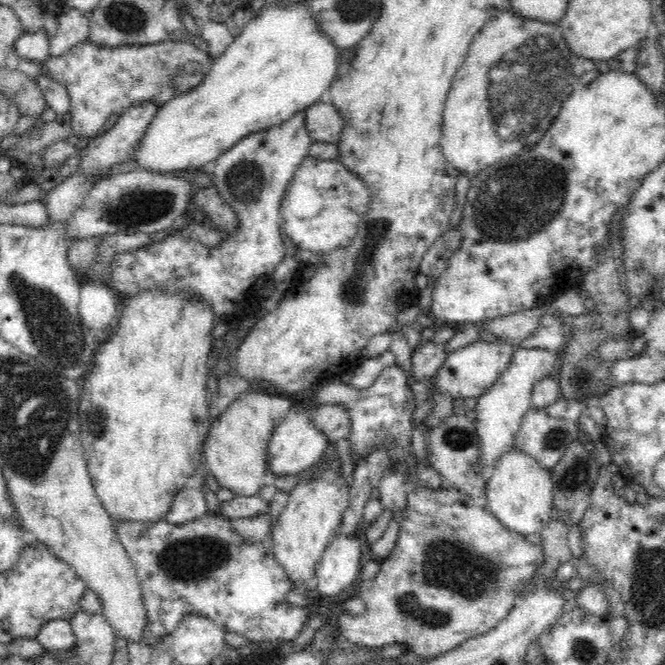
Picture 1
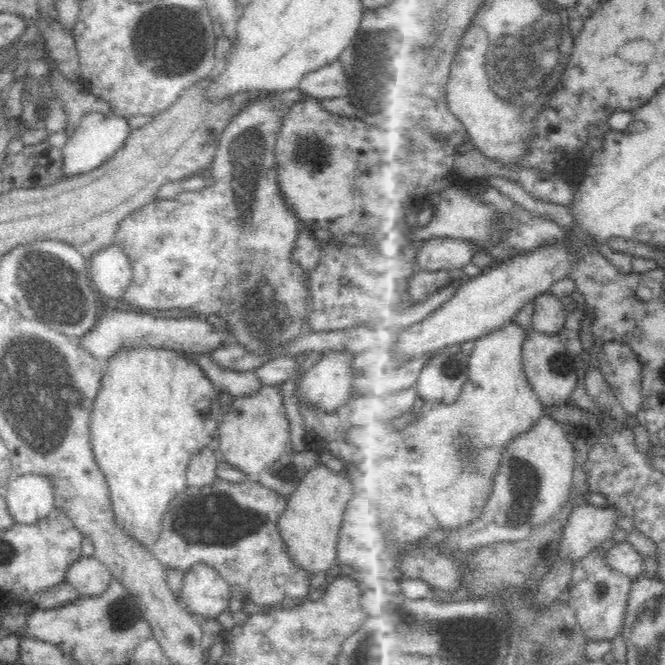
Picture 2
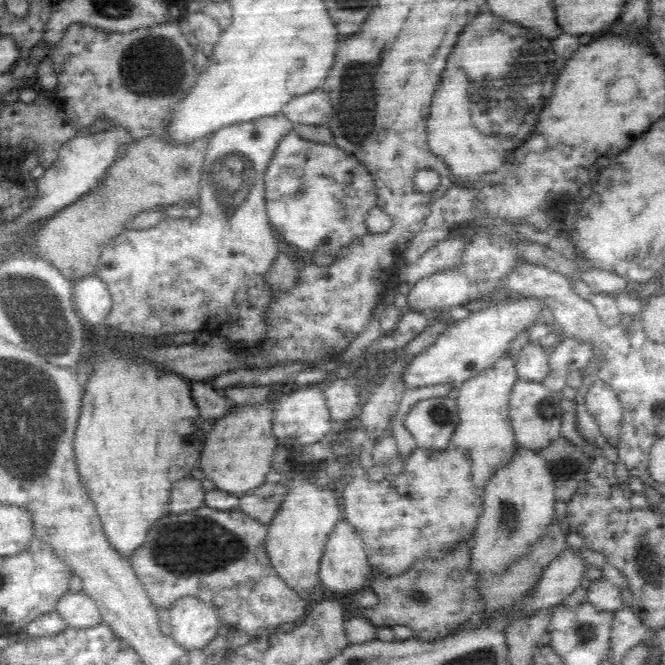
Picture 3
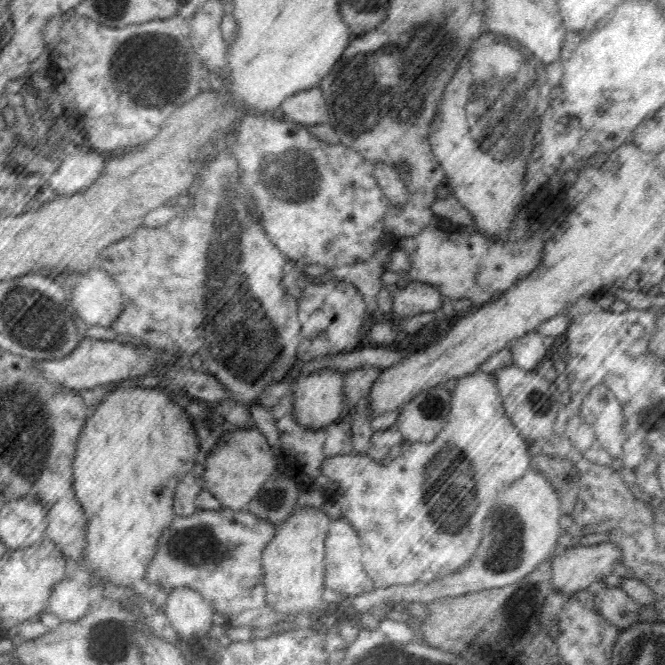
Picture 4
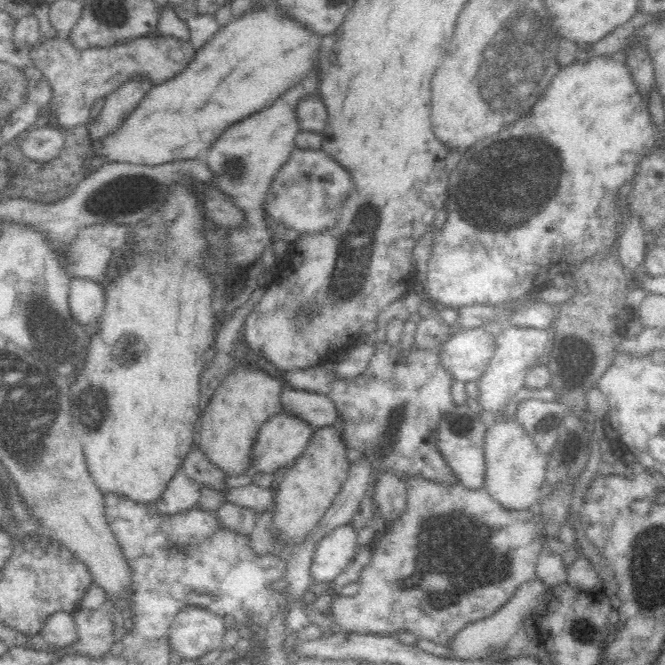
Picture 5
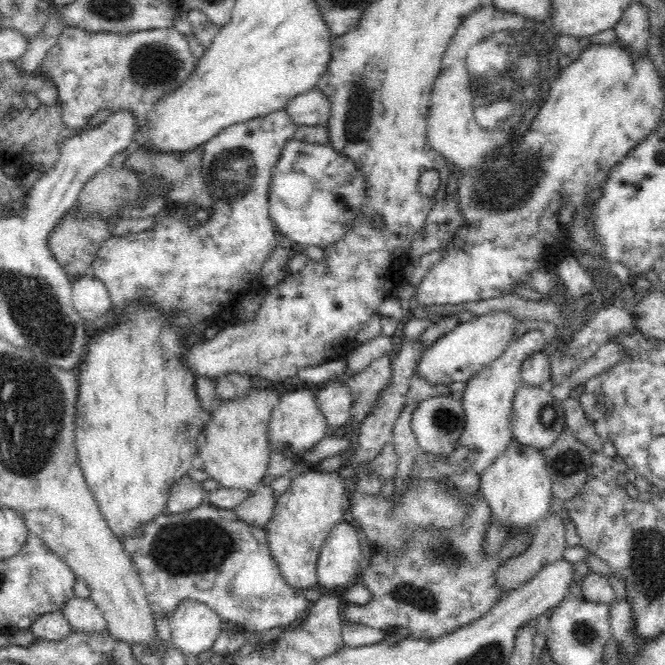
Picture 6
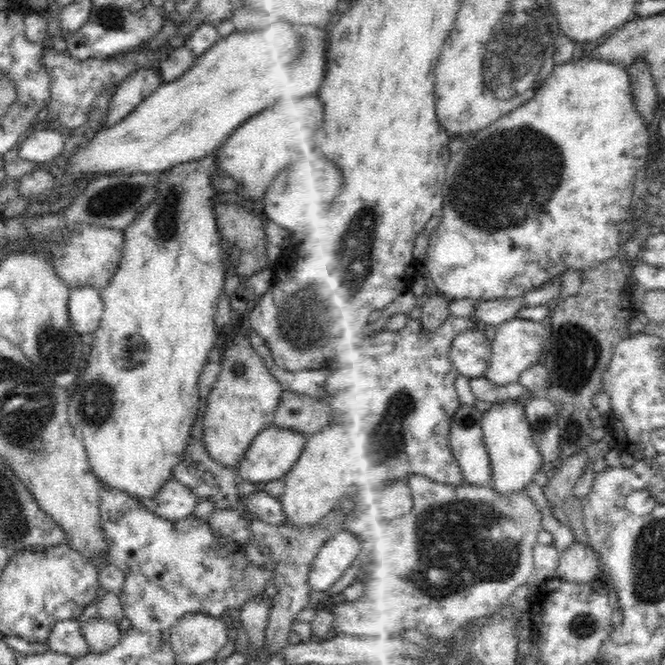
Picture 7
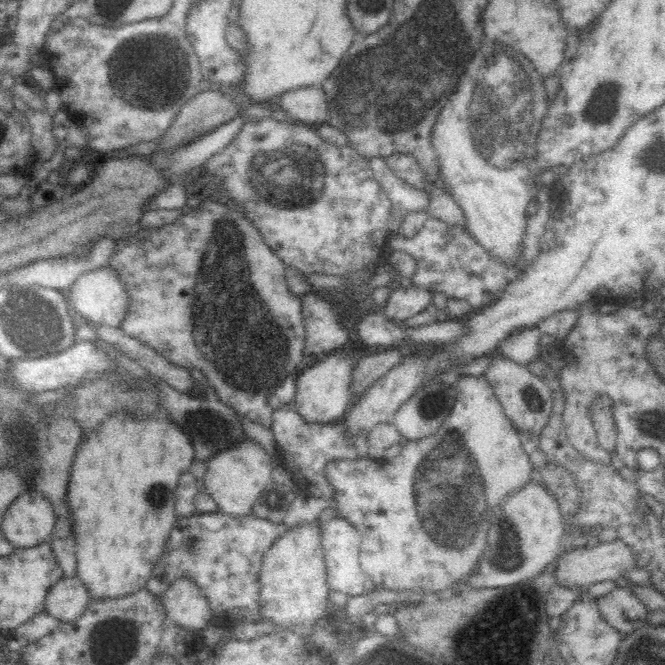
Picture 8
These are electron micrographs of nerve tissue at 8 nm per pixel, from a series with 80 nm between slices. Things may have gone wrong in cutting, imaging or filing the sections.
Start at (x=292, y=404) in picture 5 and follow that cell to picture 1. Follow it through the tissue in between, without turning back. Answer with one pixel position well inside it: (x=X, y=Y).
(x=335, y=420)

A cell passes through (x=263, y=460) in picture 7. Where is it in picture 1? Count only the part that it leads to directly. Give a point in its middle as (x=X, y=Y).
(x=298, y=444)

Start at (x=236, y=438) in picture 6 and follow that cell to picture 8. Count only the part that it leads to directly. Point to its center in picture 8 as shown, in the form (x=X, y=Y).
(x=235, y=478)

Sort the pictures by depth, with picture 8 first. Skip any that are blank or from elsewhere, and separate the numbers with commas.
8, 4, 2, 3, 6, 1, 5, 7

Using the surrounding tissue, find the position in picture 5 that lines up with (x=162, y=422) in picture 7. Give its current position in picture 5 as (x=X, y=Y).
(x=161, y=416)

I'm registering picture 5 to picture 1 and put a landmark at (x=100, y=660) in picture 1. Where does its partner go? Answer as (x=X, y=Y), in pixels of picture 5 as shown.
(x=99, y=652)

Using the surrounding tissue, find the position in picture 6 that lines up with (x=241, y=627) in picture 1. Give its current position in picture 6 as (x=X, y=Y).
(x=239, y=615)

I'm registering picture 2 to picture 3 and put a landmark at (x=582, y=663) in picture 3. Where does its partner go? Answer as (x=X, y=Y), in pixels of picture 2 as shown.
(x=597, y=622)

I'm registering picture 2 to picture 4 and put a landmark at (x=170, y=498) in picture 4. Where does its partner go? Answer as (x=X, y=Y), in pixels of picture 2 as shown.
(x=185, y=470)

